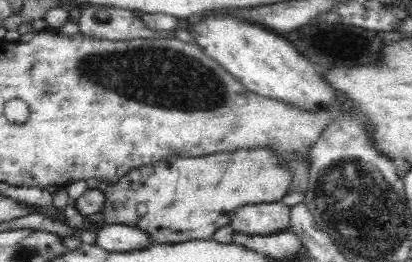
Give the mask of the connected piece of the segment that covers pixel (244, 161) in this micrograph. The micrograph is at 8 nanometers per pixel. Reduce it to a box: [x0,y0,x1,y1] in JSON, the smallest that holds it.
[103,149,291,244]

